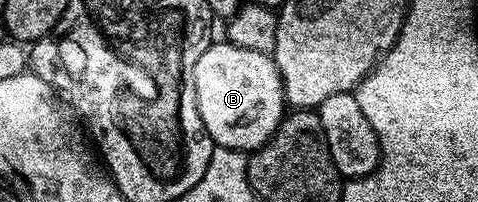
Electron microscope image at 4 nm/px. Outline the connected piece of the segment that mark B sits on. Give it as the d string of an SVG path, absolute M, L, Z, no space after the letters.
M228 39L214 40L207 47L207 51L199 55L199 63L195 63L195 99L199 115L203 119L203 127L207 135L211 135L214 146L222 149L240 149L246 155L263 147L263 143L271 139L281 120L287 116L283 79L272 56L263 51L233 45Z

